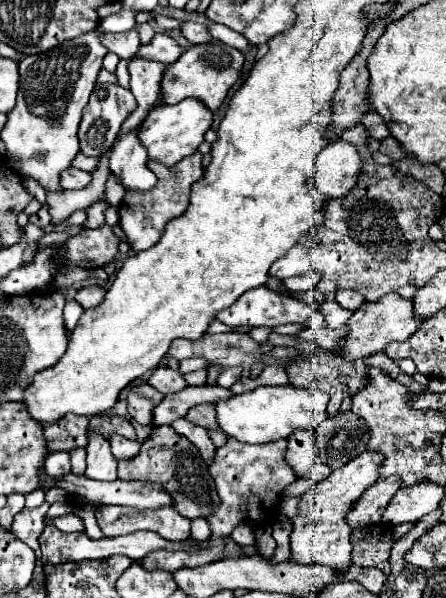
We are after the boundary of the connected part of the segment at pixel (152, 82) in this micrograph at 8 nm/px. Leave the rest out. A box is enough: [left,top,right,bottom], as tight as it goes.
[116,58,166,142]

